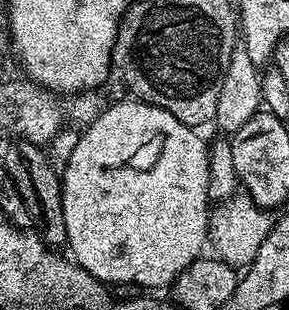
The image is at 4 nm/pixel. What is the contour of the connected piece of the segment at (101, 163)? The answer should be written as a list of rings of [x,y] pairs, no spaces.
[[[138,98],[119,100],[116,104],[108,103],[99,115],[82,129],[79,141],[71,148],[67,156],[67,165],[61,168],[61,210],[63,211],[63,225],[67,235],[66,247],[71,248],[70,255],[76,264],[89,273],[93,279],[104,285],[111,284],[140,284],[143,288],[161,288],[174,283],[183,269],[202,257],[203,243],[209,240],[209,180],[211,152],[209,144],[198,136],[196,129],[190,124],[183,124],[173,114],[161,110],[152,104],[146,104]]]

